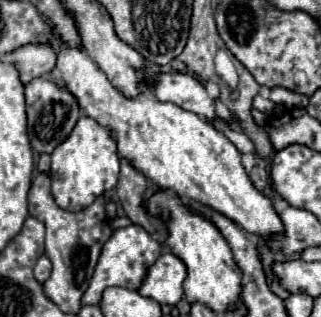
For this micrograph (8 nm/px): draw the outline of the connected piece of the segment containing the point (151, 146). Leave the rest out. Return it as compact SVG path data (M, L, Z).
M60 45L56 69L48 77L54 81L62 79L78 99L82 111L100 125L110 127L118 141L120 157L126 157L158 187L172 189L182 199L188 197L222 213L256 237L270 239L284 233L282 219L274 211L272 201L252 185L240 151L206 119L174 103L162 103L152 93L142 93L136 99L124 97L82 49L66 49Z

